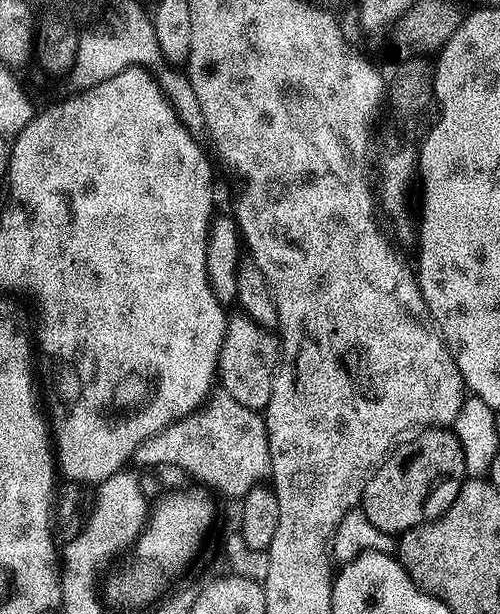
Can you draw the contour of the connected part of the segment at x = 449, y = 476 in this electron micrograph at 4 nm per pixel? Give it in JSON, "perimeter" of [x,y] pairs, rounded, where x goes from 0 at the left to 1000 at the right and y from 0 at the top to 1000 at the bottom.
{"perimeter":[[[862,694],[838,707],[818,721],[802,720],[778,739],[744,769],[728,798],[724,831],[730,842],[786,875],[892,836],[932,779],[924,725],[910,700]]]}

